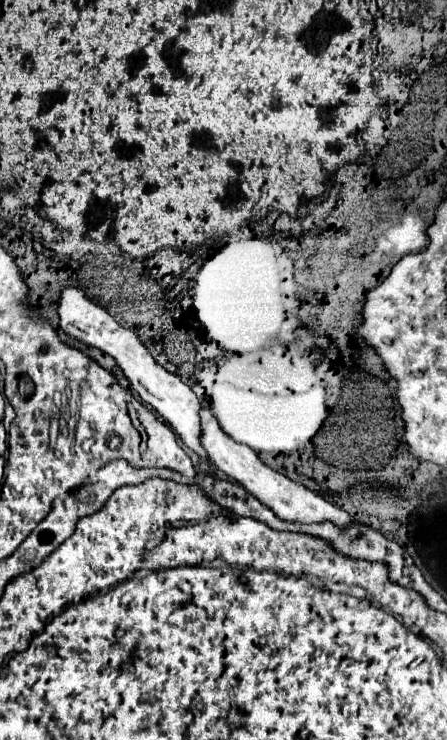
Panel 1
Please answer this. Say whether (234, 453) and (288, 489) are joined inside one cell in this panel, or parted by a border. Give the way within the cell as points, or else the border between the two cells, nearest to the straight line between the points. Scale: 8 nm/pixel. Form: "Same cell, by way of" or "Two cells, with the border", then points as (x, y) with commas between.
Same cell, by way of (285, 493)

